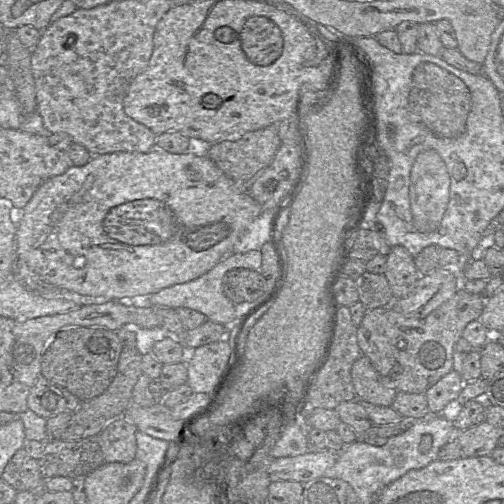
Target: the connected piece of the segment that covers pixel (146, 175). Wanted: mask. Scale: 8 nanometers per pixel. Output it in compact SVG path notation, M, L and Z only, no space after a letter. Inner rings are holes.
M153 148L149 152L114 152L95 155L83 166L72 165L63 174L42 183L23 209L16 230L19 262L46 287L105 297L109 301L136 301L136 299L149 298L165 288L190 282L206 274L224 258L233 255L235 244L262 212L261 206L244 189L244 186L239 186L229 179L208 156L200 157L192 153L172 154L158 148Z

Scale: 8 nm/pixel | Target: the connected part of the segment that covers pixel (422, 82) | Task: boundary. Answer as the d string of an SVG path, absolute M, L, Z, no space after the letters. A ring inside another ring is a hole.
M431 62L416 66L408 96L411 110L437 136L456 138L466 130L471 110L471 94L466 84L457 76Z

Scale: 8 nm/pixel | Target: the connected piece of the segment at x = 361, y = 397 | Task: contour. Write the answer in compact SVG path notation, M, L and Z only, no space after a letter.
M364 354L353 363L351 378L356 400L376 406L391 407L397 391L391 388L389 380L375 370L369 358Z

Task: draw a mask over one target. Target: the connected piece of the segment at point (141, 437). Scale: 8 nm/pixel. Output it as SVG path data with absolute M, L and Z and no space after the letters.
M141 431L136 433L137 450L135 459L146 465L143 481L144 488L149 488L151 481L156 481L168 461L166 452L170 443L153 438Z

